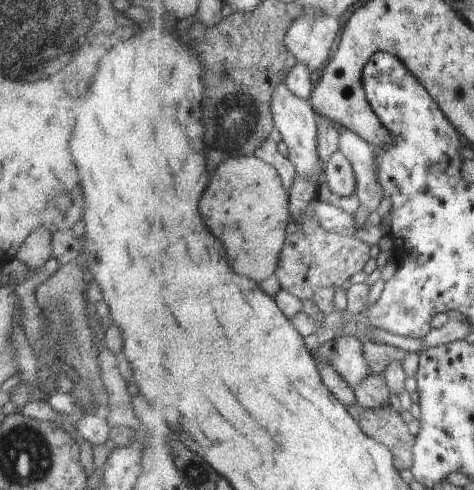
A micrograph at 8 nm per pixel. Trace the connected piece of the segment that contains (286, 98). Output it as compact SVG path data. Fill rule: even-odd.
M285 79L277 86L272 101L272 110L276 127L289 147L289 155L291 161L296 165L298 175L306 178L318 178L322 172L322 155L319 153L319 113L316 112L311 101L296 96Z

